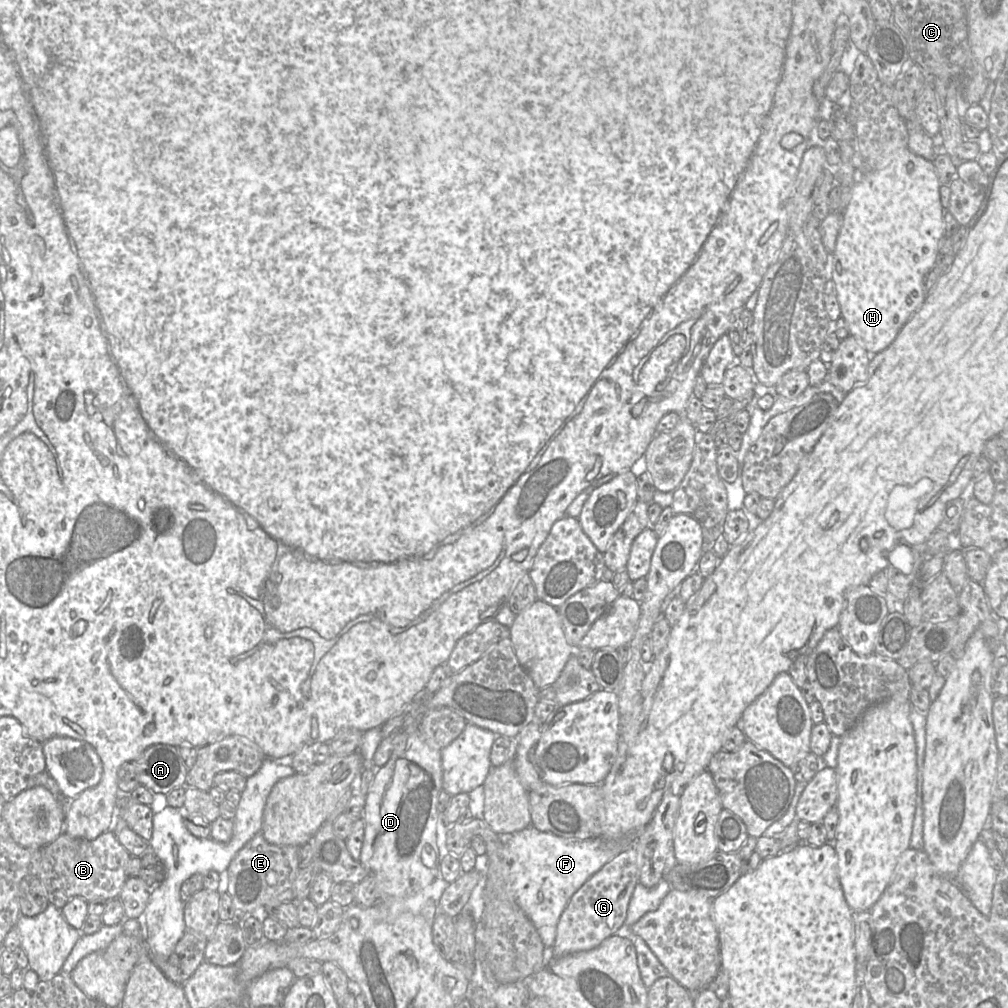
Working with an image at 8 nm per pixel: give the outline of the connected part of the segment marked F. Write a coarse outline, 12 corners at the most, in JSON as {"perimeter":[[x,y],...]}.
{"perimeter":[[503,837],[502,873],[543,945],[571,897],[635,839]]}

